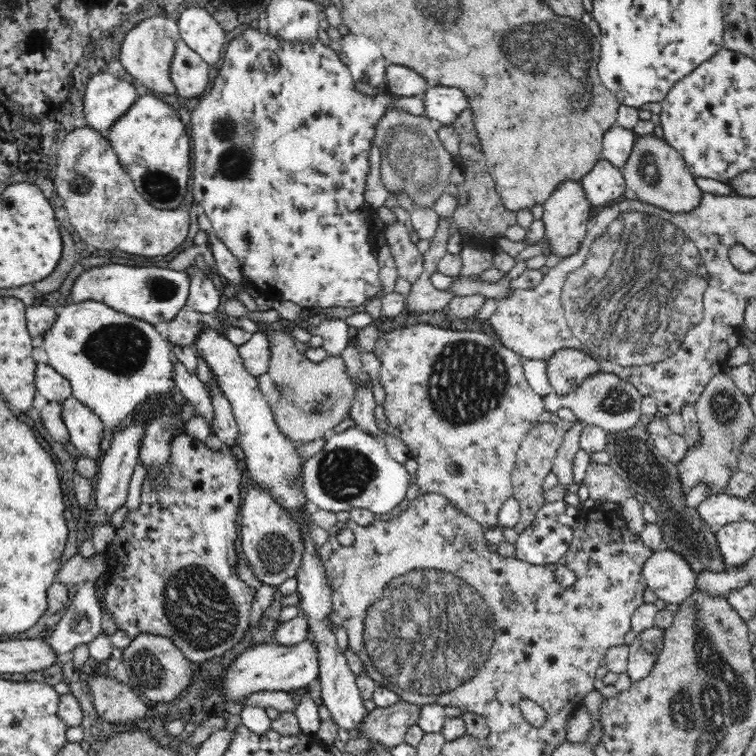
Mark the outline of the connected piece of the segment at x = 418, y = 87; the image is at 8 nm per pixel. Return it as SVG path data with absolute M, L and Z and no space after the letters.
M388 64L384 86L390 94L396 94L400 98L422 98L426 90L430 90L426 78L422 78L418 72L402 64Z

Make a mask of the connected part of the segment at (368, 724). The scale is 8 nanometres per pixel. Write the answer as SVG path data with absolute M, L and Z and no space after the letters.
M402 702L388 708L376 708L364 718L360 726L362 736L376 744L384 744L388 750L392 750L394 746L406 742L406 732L418 722L420 710L420 706Z

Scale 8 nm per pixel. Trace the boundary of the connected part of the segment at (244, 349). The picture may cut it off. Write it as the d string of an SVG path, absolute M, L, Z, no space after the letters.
M256 332L246 344L240 346L240 356L250 374L260 378L270 368L270 336L266 332Z

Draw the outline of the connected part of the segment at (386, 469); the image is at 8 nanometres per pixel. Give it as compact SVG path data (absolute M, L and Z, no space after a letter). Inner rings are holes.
M348 428L340 434L330 434L326 446L314 454L312 458L306 460L306 464L302 466L302 480L304 480L304 490L306 490L306 498L310 502L312 508L318 510L330 510L330 512L350 512L354 508L364 508L370 510L372 514L388 514L394 510L394 506L398 506L404 498L406 498L406 490L410 488L410 476L404 468L404 464L396 462L388 450L386 444L370 434L364 434L362 430L356 428Z

